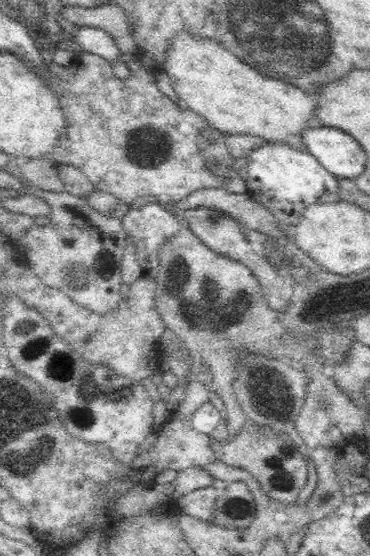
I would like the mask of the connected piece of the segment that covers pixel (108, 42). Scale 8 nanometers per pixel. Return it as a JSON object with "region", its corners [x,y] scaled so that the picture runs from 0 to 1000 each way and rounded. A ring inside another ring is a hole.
{"region":[[[211,49],[205,56],[205,74],[216,77],[216,85],[232,95],[254,95],[270,99],[276,106],[286,106],[292,113],[303,113],[308,135],[319,142],[341,142],[351,138],[351,124],[341,113],[324,110],[330,95],[319,92],[308,70],[297,63],[281,59],[281,52],[249,52],[249,49]]]}

